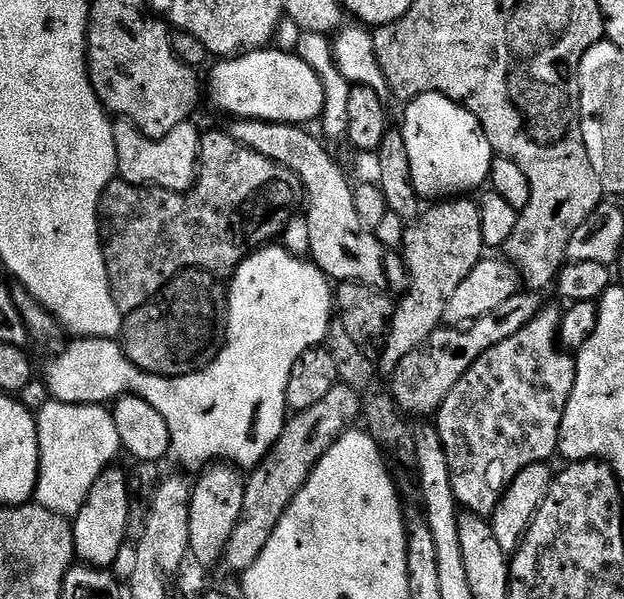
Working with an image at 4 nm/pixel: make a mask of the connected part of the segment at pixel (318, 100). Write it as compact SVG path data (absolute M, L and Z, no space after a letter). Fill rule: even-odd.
M250 48L247 54L239 58L226 58L210 70L210 102L219 106L224 113L234 118L259 118L265 122L289 122L291 124L317 123L322 116L325 104L324 84L320 76L294 52L279 48Z

